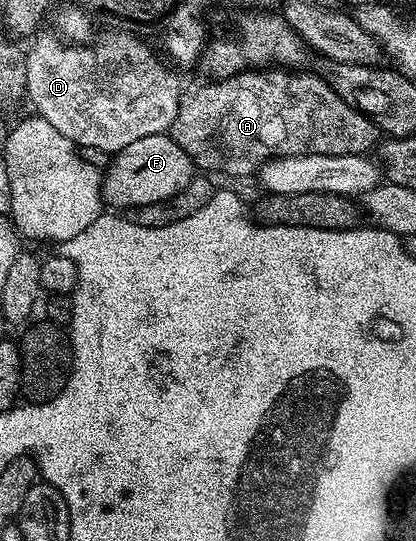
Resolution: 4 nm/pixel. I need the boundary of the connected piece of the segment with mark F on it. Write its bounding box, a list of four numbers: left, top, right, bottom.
[102,133,196,207]

